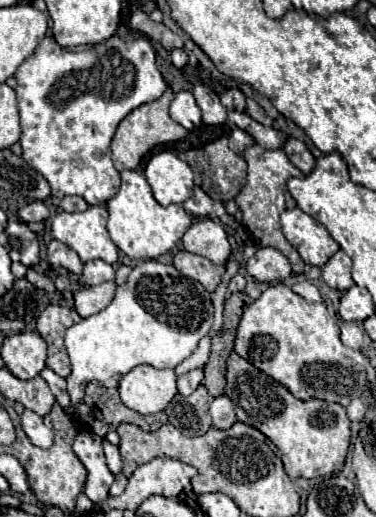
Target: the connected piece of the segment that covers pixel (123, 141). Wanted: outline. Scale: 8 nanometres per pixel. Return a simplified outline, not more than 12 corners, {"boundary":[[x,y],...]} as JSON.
{"boundary":[[174,92],[132,110],[112,138],[118,172],[186,128],[168,116]]}

